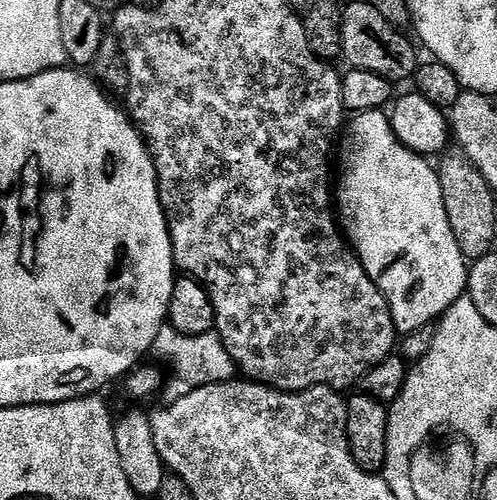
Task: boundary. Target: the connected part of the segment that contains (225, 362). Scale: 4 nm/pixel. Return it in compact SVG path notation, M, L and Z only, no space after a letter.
M166 327L159 331L152 352L157 353L158 362L165 361L167 380L163 397L166 397L164 400L169 403L183 399L183 395L191 395L191 391L199 391L199 387L222 385L224 381L232 381L235 377L235 366L231 355L227 351L225 342L217 336L216 332L183 335L179 331Z

